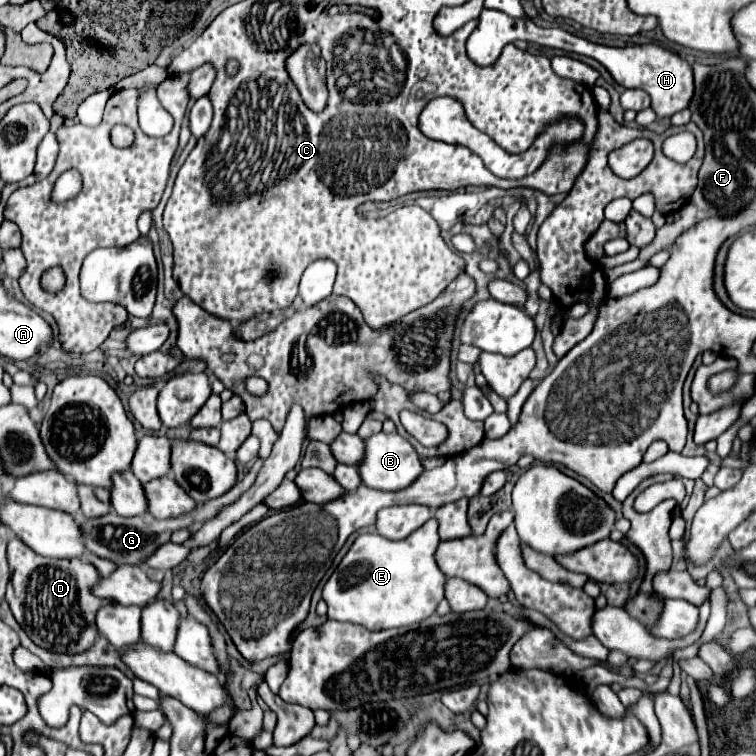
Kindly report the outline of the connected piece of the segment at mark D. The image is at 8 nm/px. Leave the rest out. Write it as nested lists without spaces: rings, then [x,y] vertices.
[[[11,539],[7,545],[7,559],[11,567],[11,591],[7,591],[7,603],[25,629],[31,641],[53,653],[77,655],[87,651],[99,637],[95,615],[105,603],[113,599],[97,599],[89,591],[97,579],[101,579],[95,565],[83,559],[45,559],[35,551],[29,551],[19,539]]]

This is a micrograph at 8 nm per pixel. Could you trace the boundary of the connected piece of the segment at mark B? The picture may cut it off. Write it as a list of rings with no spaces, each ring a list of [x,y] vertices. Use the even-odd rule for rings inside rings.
[[[377,433],[369,439],[365,439],[365,459],[359,467],[361,481],[377,491],[401,491],[403,487],[409,487],[409,483],[415,483],[415,479],[423,473],[421,457],[417,455],[415,447],[397,433]]]

